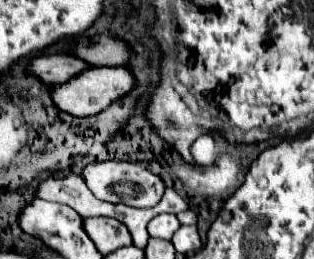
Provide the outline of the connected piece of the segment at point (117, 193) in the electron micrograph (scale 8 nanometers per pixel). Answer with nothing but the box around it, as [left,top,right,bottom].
[84,162,164,208]

